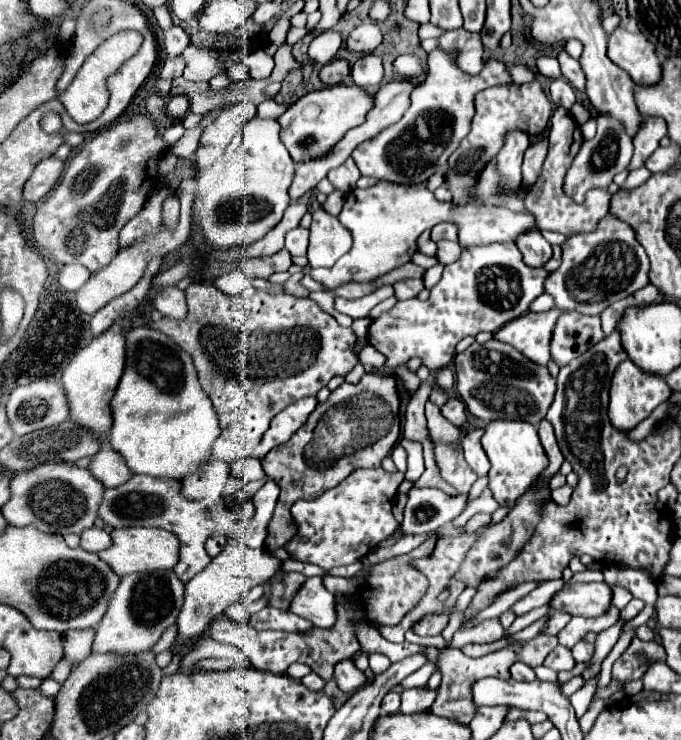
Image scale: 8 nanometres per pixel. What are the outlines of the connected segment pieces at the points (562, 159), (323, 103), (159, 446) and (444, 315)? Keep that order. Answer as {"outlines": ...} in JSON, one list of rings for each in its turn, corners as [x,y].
{"outlines":[[[[558,107],[550,119],[550,139],[548,139],[548,155],[542,165],[542,173],[538,181],[532,185],[528,193],[518,189],[512,197],[504,197],[504,207],[512,211],[530,211],[538,219],[538,227],[548,229],[548,231],[558,231],[566,237],[578,235],[578,233],[588,233],[598,227],[598,223],[606,217],[608,213],[608,203],[610,203],[610,193],[608,191],[590,191],[586,195],[586,201],[582,205],[576,205],[572,199],[568,199],[562,191],[562,179],[578,153],[578,147],[582,145],[582,131],[580,125],[572,119],[570,111]]],[[[328,85],[306,93],[278,119],[280,141],[288,149],[294,163],[306,163],[310,159],[326,157],[334,145],[348,133],[348,129],[358,127],[366,121],[366,115],[374,107],[374,95],[358,85]]],[[[134,327],[128,331],[128,359],[124,375],[118,383],[116,395],[112,399],[112,417],[114,425],[110,429],[110,445],[114,451],[118,451],[130,471],[134,475],[152,475],[160,479],[176,479],[182,481],[190,477],[192,473],[208,473],[216,467],[218,459],[212,457],[212,443],[220,435],[218,415],[208,399],[208,395],[202,391],[198,383],[196,369],[190,361],[190,355],[182,351],[172,339],[168,339],[164,333],[150,329],[150,327]]],[[[490,243],[490,245],[480,245],[480,247],[466,247],[462,251],[462,257],[456,263],[444,267],[442,279],[438,281],[438,285],[432,287],[428,301],[420,301],[420,299],[398,301],[390,311],[374,319],[372,325],[368,327],[368,343],[386,355],[388,369],[394,369],[406,363],[410,357],[420,357],[428,369],[436,371],[452,361],[456,353],[456,343],[464,339],[466,335],[476,335],[480,331],[494,333],[504,323],[526,313],[530,303],[538,295],[544,293],[544,281],[548,275],[550,273],[544,269],[528,267],[522,261],[522,255],[516,243]]]]}

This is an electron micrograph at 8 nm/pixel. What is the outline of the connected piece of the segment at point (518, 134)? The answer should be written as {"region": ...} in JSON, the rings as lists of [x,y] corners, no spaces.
{"region":[[[512,131],[506,137],[502,151],[496,155],[496,171],[500,175],[500,187],[506,187],[502,189],[506,195],[510,195],[522,181],[520,165],[528,145],[530,145],[528,135],[522,135],[522,131]]]}

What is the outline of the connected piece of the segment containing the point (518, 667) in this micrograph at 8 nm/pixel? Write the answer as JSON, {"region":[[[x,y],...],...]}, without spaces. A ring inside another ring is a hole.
{"region":[[[514,663],[510,667],[510,673],[512,673],[512,679],[516,679],[516,681],[534,681],[536,679],[532,667],[528,667],[524,663]]]}

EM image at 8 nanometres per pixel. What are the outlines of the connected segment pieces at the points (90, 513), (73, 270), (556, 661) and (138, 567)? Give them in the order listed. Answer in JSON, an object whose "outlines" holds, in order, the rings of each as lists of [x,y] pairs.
{"outlines":[[[[44,463],[34,469],[20,471],[10,481],[10,501],[2,507],[2,515],[10,525],[32,525],[44,533],[82,533],[94,527],[98,517],[98,505],[102,501],[104,485],[96,481],[88,469],[80,469],[74,463]]],[[[64,265],[60,269],[58,281],[66,291],[78,291],[90,279],[90,275],[92,273],[82,265]]],[[[558,645],[558,647],[546,657],[544,665],[550,667],[550,669],[554,669],[554,671],[572,671],[574,665],[576,665],[576,661],[574,661],[570,649]]],[[[122,527],[112,533],[114,545],[98,553],[98,557],[112,567],[112,571],[122,577],[136,571],[154,571],[154,569],[172,569],[178,561],[178,539],[164,529],[146,529],[146,527]]]]}

